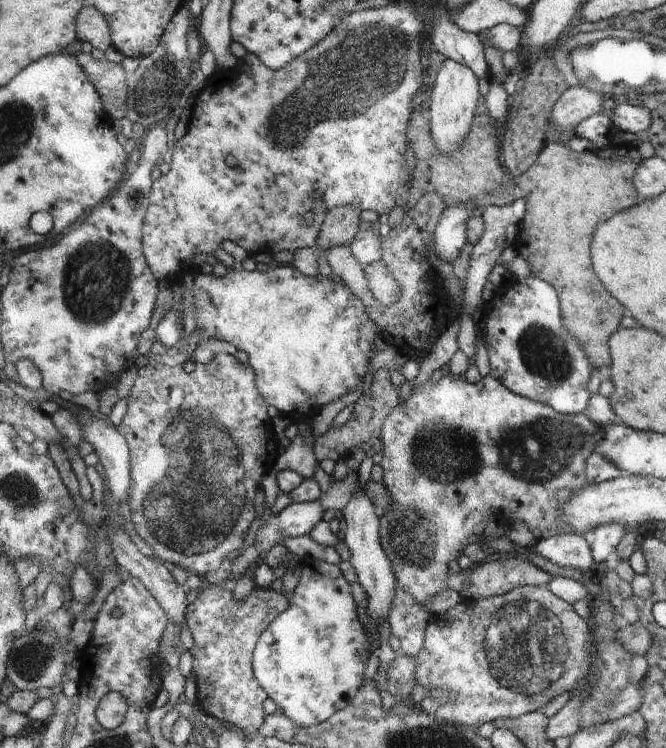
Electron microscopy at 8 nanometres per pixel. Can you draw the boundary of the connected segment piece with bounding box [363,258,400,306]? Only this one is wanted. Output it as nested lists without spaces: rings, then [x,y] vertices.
[[[382,258],[378,262],[364,265],[363,272],[373,298],[388,306],[388,304],[392,304],[400,298],[400,290],[394,284],[394,278],[390,276],[392,272],[388,272],[386,266],[382,264],[384,261],[384,258]]]

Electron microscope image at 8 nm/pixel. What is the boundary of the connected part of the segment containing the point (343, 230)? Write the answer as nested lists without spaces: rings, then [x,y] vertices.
[[[356,204],[339,206],[326,213],[317,238],[317,250],[325,253],[333,246],[349,246],[359,231],[360,208]]]

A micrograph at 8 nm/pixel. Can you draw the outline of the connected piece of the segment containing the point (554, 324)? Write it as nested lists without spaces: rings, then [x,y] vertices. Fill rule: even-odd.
[[[514,277],[505,283],[508,291],[504,299],[496,300],[496,306],[486,316],[480,335],[488,351],[489,375],[514,394],[548,404],[560,414],[578,414],[588,408],[588,390],[586,382],[590,378],[590,362],[582,344],[572,338],[562,322],[561,302],[557,291],[542,280],[534,277]]]

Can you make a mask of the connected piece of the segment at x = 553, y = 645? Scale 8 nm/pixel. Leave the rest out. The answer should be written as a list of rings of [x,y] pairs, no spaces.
[[[524,585],[513,588],[506,594],[489,596],[482,599],[463,599],[456,606],[446,610],[446,612],[431,613],[426,625],[425,637],[422,650],[415,656],[412,661],[413,675],[417,684],[424,686],[427,690],[434,689],[450,690],[458,694],[458,700],[450,702],[450,708],[454,710],[454,722],[460,724],[466,722],[466,727],[478,729],[484,722],[500,720],[503,718],[518,718],[523,714],[534,711],[544,710],[545,706],[554,700],[557,696],[564,693],[572,693],[572,688],[576,688],[576,684],[580,684],[580,678],[588,676],[588,668],[590,668],[590,646],[592,646],[592,634],[588,630],[588,624],[574,612],[578,610],[578,606],[572,606],[569,602],[558,598],[552,594],[547,587],[537,587],[532,585]]]

